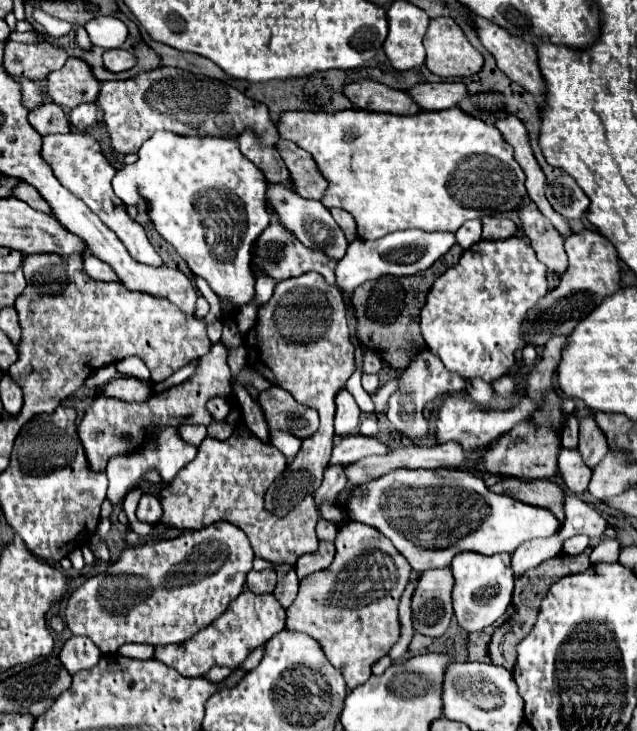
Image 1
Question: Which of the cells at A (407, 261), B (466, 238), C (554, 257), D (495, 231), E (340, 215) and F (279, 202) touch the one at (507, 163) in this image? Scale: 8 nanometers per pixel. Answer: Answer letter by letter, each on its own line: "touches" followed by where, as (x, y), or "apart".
A: touches (404, 230)
B: touches (465, 221)
C: touches (522, 206)
D: touches (500, 217)
E: touches (351, 214)
F: touches (324, 206)

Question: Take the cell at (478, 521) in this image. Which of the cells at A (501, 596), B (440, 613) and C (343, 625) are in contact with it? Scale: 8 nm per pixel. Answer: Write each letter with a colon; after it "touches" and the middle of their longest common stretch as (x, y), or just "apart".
A: touches (478, 552)
B: touches (434, 568)
C: touches (387, 538)

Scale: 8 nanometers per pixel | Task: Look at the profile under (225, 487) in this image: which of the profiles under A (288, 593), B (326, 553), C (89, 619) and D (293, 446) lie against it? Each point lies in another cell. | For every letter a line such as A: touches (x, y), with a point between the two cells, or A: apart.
A: touches (273, 562)
B: touches (307, 553)
C: touches (235, 526)
D: touches (280, 450)

